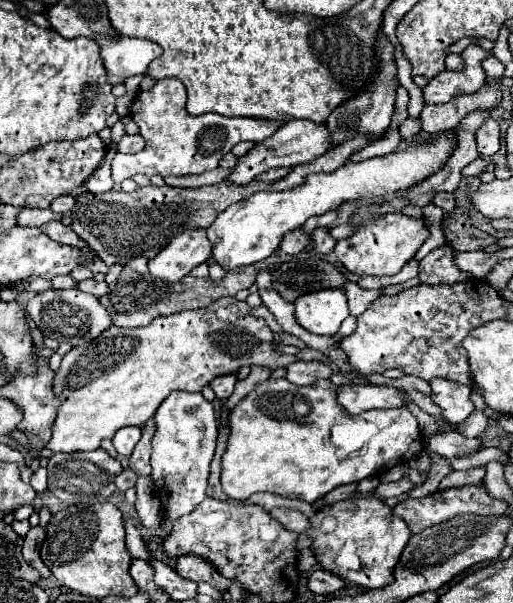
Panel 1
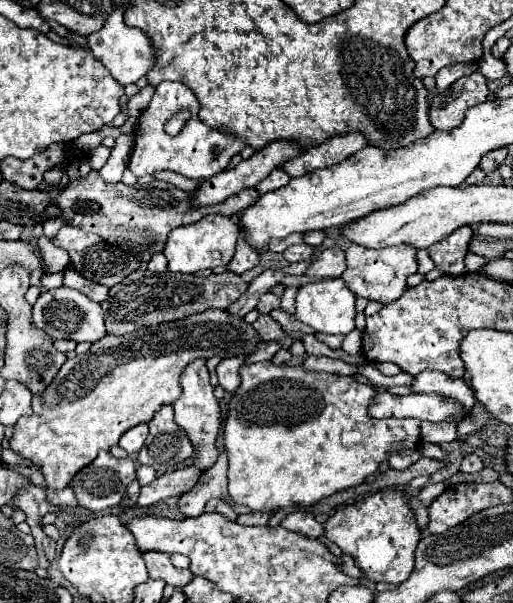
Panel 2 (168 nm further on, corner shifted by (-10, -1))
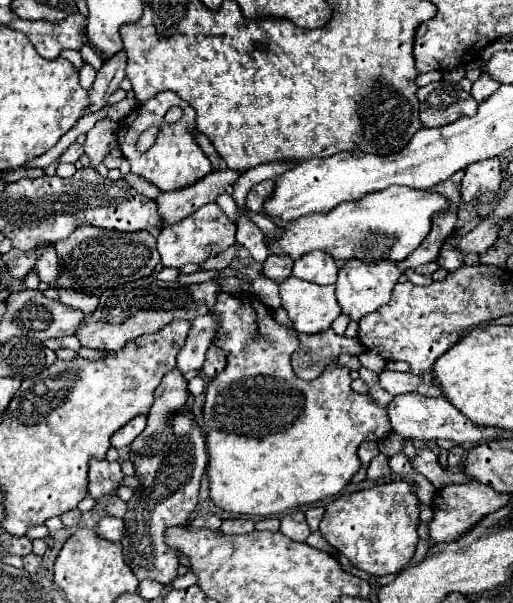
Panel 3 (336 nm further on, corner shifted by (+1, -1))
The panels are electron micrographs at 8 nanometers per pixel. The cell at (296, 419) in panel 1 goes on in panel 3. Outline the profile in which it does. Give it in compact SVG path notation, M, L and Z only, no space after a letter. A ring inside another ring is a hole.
M220 291L210 313L218 317L214 343L228 353L226 369L210 381L204 403L206 443L210 455L210 499L216 507L236 515L270 517L340 493L360 469L356 455L358 445L364 441L380 441L392 431L384 407L376 405L368 395L354 393L350 387L350 369L340 367L336 361L330 361L314 381L298 379L290 367L290 355L300 345L298 333L280 325L274 319L272 309L256 295L230 295Z

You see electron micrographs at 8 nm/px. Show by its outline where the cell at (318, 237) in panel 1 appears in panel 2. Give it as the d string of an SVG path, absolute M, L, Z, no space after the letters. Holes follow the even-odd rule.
M331 247L321 253L321 257L307 269L311 277L341 277L345 271L345 253L341 247Z

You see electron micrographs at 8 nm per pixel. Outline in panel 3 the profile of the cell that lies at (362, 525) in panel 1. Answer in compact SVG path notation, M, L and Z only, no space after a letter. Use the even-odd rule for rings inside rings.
M404 479L390 481L386 485L376 485L370 489L362 489L350 495L340 495L332 503L326 505L326 513L320 521L320 531L324 539L342 555L346 555L354 567L370 573L370 575L388 575L388 573L400 573L408 561L412 559L418 543L418 527L420 523L420 501L412 491L412 485Z

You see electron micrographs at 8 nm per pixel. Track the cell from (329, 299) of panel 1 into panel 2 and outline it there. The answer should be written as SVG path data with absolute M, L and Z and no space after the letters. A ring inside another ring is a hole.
M329 279L319 283L307 283L299 287L297 299L295 299L295 319L301 323L313 327L319 333L339 335L349 333L355 329L355 295L351 289L347 289L343 279Z

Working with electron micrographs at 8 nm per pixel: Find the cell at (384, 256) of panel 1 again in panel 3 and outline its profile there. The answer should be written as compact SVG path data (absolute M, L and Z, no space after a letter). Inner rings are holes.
M348 261L344 263L344 267L338 273L338 281L336 281L336 299L342 307L342 313L348 315L352 321L360 321L364 315L376 311L378 307L382 307L384 303L388 303L390 293L394 289L394 285L398 283L398 277L402 273L398 271L396 263L360 263L360 261Z

